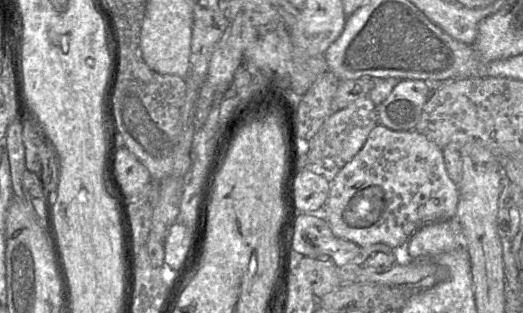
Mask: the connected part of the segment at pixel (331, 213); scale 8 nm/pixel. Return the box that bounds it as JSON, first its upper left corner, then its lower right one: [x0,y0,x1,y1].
[322,123,458,249]

